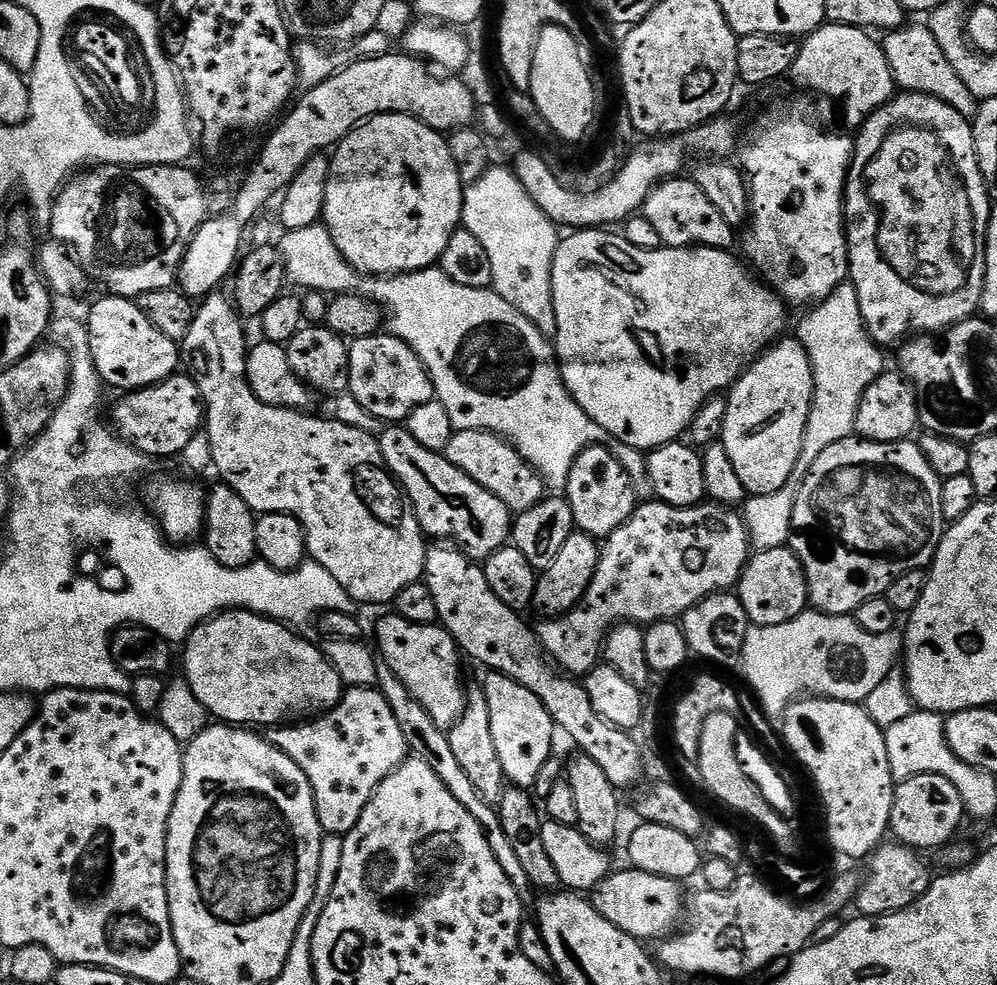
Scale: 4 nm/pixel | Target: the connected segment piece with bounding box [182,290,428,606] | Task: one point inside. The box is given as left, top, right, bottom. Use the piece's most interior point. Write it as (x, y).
(330, 477)

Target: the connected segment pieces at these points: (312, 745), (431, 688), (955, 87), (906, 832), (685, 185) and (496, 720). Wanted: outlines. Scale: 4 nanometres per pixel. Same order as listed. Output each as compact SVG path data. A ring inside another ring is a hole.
M376 686L370 688L348 688L347 691L341 695L340 702L335 704L330 711L317 715L307 722L296 722L291 726L273 727L269 732L272 733L267 733L267 740L269 740L275 748L282 750L290 758L294 758L294 762L298 762L298 770L302 770L302 774L306 774L306 782L310 782L312 793L314 794L318 822L320 823L321 829L330 836L345 837L350 830L354 830L354 826L358 826L358 818L362 818L362 810L366 810L366 806L370 802L372 795L378 790L378 786L387 776L394 774L394 770L398 770L400 765L409 759L410 756L406 738L402 738L402 726L398 726L398 718L394 718L394 710L390 710L390 705L387 704L386 698L380 692L379 687Z
M389 614L376 624L376 644L382 663L394 670L398 682L402 682L402 686L410 690L418 706L422 706L422 710L430 714L434 726L448 733L458 722L458 718L462 718L462 710L466 710L468 701L466 679L460 673L462 653L456 647L452 635L439 623L419 624Z
M910 24L901 29L889 31L885 36L887 37L881 39L881 48L886 54L892 77L901 91L925 93L952 106L969 122L976 118L980 102L960 80L952 64L946 60L944 52L926 24L920 24L920 26Z
M918 774L896 784L894 802L890 810L890 832L899 843L908 848L943 849L951 845L957 839L956 831L959 830L963 820L966 820L966 813L962 794L954 790L954 782L938 774Z
M673 178L664 180L652 189L644 200L642 215L654 226L661 245L665 248L723 248L731 249L738 236L732 227L718 214L710 198L702 194L695 179Z
M501 672L488 674L488 677L483 677L482 683L486 702L490 702L490 734L494 734L494 746L498 749L498 759L502 761L505 781L509 785L531 790L542 766L546 766L546 762L554 755L552 739L558 736L558 729L552 723L546 706L537 696L530 694L530 690L526 690L526 686L518 686L518 682L506 678Z

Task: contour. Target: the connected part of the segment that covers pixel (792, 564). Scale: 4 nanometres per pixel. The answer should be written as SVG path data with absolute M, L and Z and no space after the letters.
M788 546L749 555L748 565L740 575L738 595L748 615L749 625L757 628L782 626L782 622L790 622L802 615L810 604L804 567Z

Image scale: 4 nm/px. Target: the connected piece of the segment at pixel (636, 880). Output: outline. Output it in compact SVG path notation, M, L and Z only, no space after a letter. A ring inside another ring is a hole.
M625 867L625 872L613 871L591 893L592 905L606 918L606 922L614 922L618 930L630 934L641 942L659 942L673 931L676 919L681 919L686 908L686 895L681 881L662 878L658 874L639 872L637 868Z

